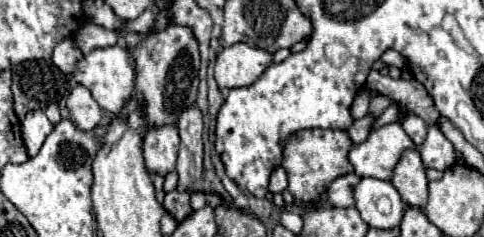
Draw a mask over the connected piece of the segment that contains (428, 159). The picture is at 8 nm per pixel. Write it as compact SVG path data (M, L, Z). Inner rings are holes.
M435 125L429 127L427 139L419 147L419 153L421 153L423 165L427 169L437 167L437 169L445 171L451 165L455 165L455 147L453 147L453 143L449 143L449 139L445 139L445 135L441 135L439 127L435 127Z

